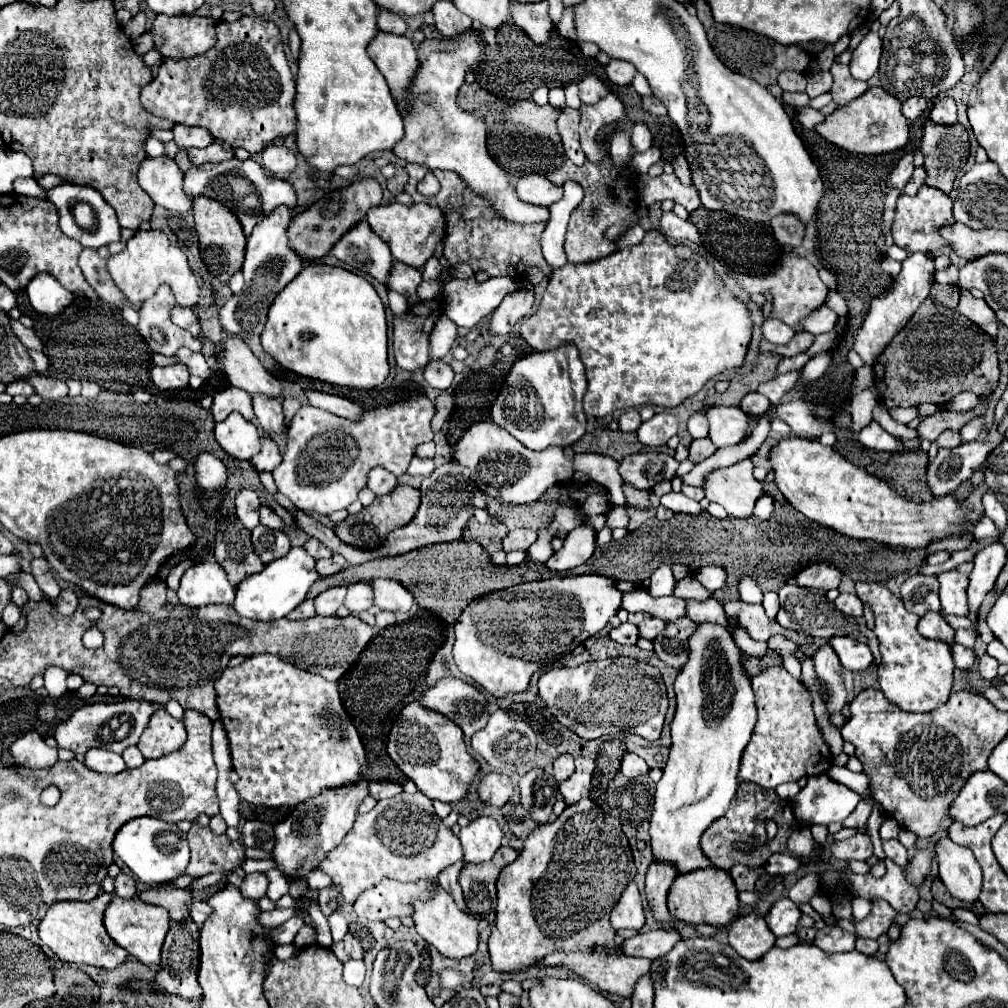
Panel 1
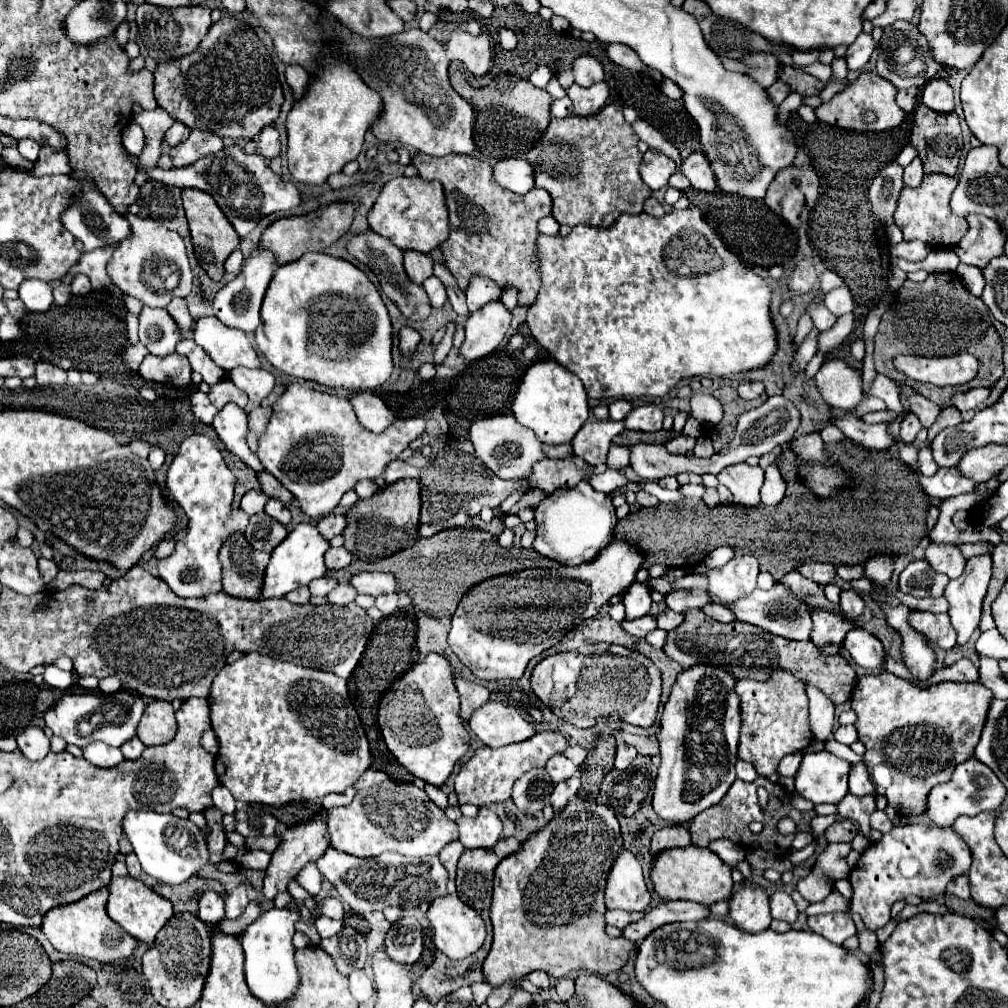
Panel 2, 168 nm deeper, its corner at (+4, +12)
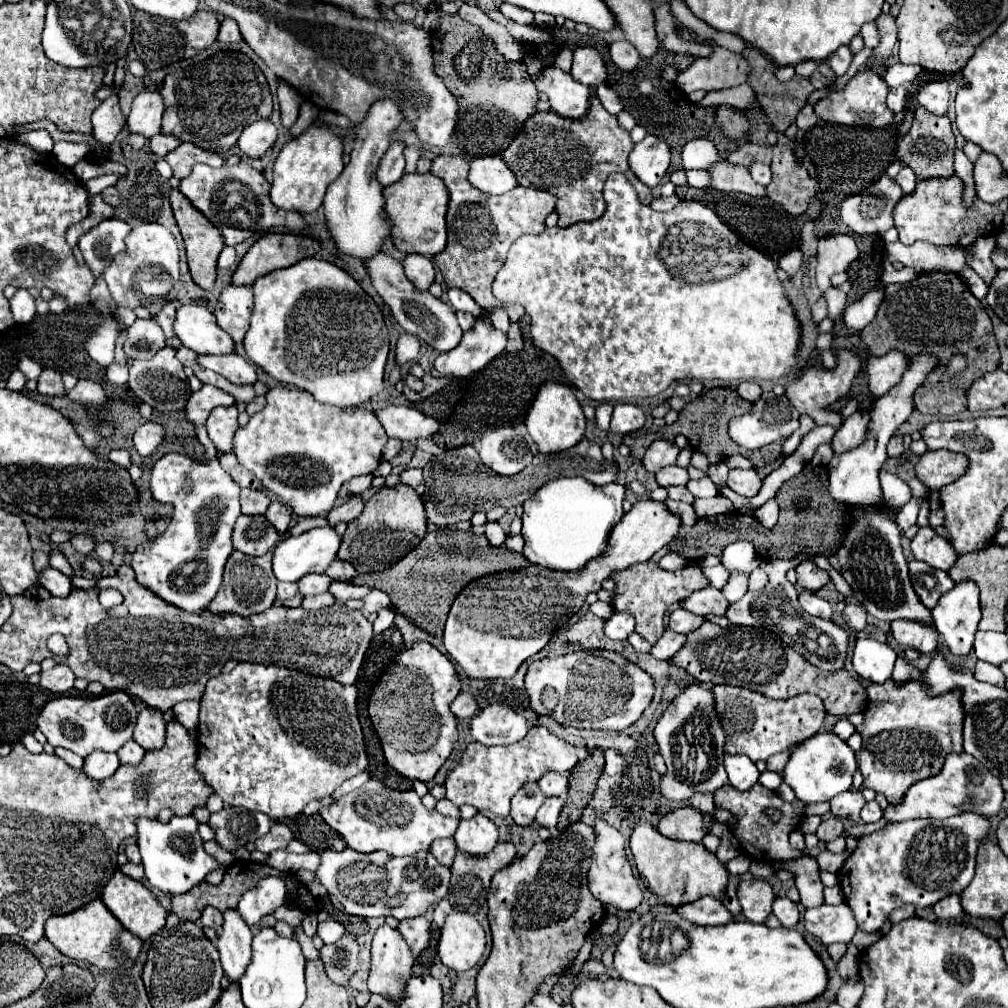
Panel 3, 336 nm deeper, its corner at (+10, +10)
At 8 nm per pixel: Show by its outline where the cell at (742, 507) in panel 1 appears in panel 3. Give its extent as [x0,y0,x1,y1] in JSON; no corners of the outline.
[727,468,761,498]

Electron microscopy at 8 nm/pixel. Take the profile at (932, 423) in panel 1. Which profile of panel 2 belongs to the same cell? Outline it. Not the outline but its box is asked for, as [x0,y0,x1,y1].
[901,412,921,442]

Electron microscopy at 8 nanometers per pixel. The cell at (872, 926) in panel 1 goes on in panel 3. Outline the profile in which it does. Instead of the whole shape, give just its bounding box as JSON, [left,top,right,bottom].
[839,812,991,932]

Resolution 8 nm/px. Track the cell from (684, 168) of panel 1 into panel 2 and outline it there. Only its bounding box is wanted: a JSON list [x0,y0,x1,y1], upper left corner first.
[679,152,717,192]

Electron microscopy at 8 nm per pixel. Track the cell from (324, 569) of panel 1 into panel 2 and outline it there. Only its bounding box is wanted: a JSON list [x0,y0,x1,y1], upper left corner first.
[325,546,351,570]

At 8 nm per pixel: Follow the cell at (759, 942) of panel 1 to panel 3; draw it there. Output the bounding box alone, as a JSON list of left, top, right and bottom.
[737,878,775,924]

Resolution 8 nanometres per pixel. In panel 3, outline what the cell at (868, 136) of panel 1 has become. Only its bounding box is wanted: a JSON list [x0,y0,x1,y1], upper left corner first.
[815,70,895,128]

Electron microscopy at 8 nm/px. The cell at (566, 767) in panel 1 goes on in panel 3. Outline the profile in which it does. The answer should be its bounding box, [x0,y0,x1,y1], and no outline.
[537,772,567,798]

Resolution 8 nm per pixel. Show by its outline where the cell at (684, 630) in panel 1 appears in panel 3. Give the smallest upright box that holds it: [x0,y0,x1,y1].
[673,620,867,716]

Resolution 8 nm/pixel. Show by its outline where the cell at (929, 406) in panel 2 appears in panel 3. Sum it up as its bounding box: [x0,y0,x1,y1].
[867,350,907,398]

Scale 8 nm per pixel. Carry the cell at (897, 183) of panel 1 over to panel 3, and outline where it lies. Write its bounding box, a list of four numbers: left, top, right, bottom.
[841,174,901,234]

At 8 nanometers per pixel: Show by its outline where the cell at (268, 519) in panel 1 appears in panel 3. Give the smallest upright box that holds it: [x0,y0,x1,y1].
[265,502,291,534]

